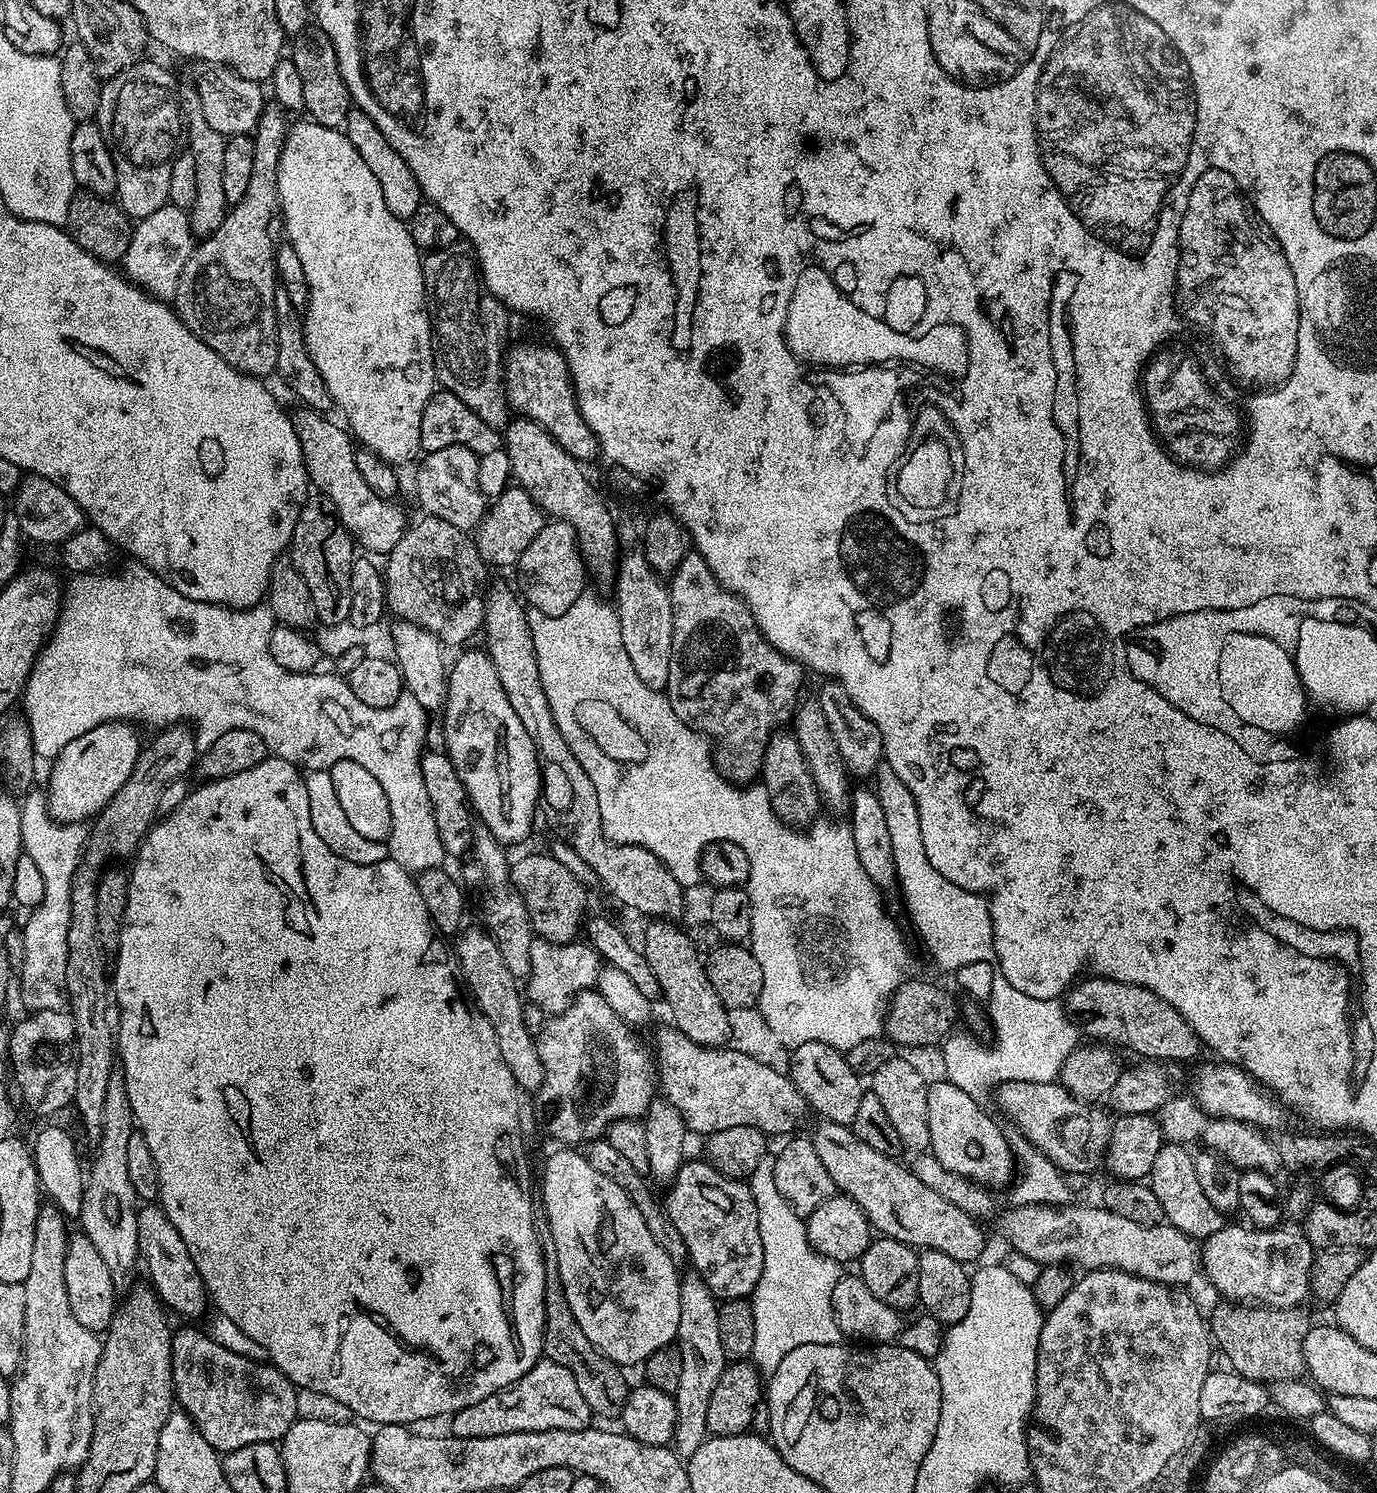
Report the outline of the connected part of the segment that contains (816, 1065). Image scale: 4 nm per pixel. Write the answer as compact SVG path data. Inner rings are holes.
M802 1042L802 1046L791 1049L786 1067L786 1075L791 1080L794 1087L804 1095L804 1101L808 1104L813 1113L820 1115L819 1119L824 1122L839 1122L852 1125L854 1113L862 1102L866 1088L862 1086L862 1078L850 1068L845 1053L834 1046L826 1046L826 1042Z

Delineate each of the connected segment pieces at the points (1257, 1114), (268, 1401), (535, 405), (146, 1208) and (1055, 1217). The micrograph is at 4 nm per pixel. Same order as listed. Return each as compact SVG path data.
M1215 1062L1216 1064L1195 1065L1196 1073L1191 1073L1191 1095L1209 1118L1227 1118L1229 1120L1245 1120L1248 1124L1254 1124L1261 1130L1276 1128L1280 1130L1290 1115L1289 1109L1280 1100L1279 1096L1268 1091L1264 1085L1259 1084L1248 1072L1236 1065L1227 1062Z
M177 1327L172 1333L172 1390L175 1403L187 1412L202 1438L206 1438L206 1442L210 1442L210 1446L221 1454L251 1444L279 1442L298 1419L298 1389L271 1362L251 1364L246 1357L216 1343L207 1331L199 1332L196 1328Z
M516 344L507 349L506 359L502 365L504 369L504 391L508 398L508 407L513 413L519 414L523 419L538 422L574 459L587 462L597 459L598 445L596 435L586 426L582 414L576 405L576 390L568 375L568 363L564 360L560 349L555 346L542 348L538 344Z
M144 1202L136 1209L138 1216L138 1246L142 1257L142 1268L148 1271L150 1287L160 1297L161 1304L169 1313L177 1312L180 1316L200 1316L210 1308L210 1297L204 1288L202 1274L182 1242L182 1234L174 1230L174 1222L165 1214L156 1202Z
M1081 1202L1063 1206L1022 1204L1011 1210L1004 1216L1004 1236L1036 1266L1077 1264L1080 1270L1117 1268L1173 1286L1188 1286L1202 1268L1202 1252L1197 1241L1167 1222L1142 1226L1104 1207L1092 1209Z

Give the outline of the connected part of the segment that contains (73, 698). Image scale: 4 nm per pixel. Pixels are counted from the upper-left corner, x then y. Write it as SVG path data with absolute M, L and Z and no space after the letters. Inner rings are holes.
M128 562L121 572L82 572L71 579L60 601L60 617L52 627L48 643L40 649L22 693L23 719L30 730L32 749L41 761L55 760L66 742L74 742L78 734L86 734L86 730L111 720L149 724L152 730L187 722L205 745L215 742L226 730L254 730L266 742L271 755L301 770L329 769L339 759L353 759L366 766L382 784L389 803L392 827L386 843L391 860L413 874L445 863L442 838L438 838L438 826L434 826L422 778L420 758L430 716L418 704L418 698L401 694L390 706L375 708L358 702L347 679L336 672L282 670L270 658L270 634L274 627L271 608L237 610L186 598L186 594L178 594L161 576L139 562Z

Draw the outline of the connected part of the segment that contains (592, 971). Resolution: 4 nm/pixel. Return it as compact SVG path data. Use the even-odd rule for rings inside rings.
M539 938L533 939L532 949L530 950L530 962L532 963L532 971L529 972L526 977L526 983L528 983L526 996L529 1001L532 999L542 1011L548 1012L544 1014L559 1014L566 1006L572 1004L572 999L575 998L579 992L595 989L596 979L602 967L602 961L600 957L597 956L596 949L587 942L555 944L550 940L542 940Z

